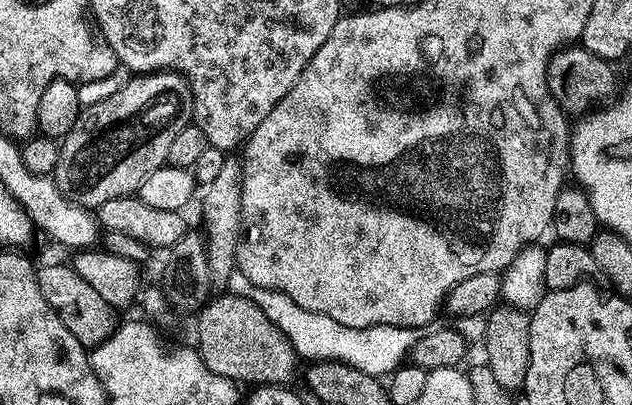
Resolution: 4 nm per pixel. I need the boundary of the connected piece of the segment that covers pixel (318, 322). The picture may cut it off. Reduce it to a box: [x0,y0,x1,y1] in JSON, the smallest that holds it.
[234,280,418,376]

